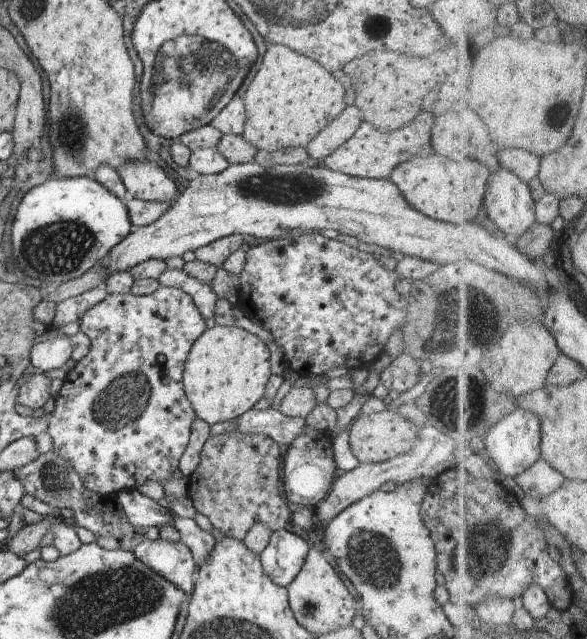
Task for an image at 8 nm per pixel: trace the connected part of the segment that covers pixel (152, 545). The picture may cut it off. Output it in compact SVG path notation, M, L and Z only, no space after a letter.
M145 540L132 552L143 565L162 575L190 597L197 567L191 550L181 540Z

